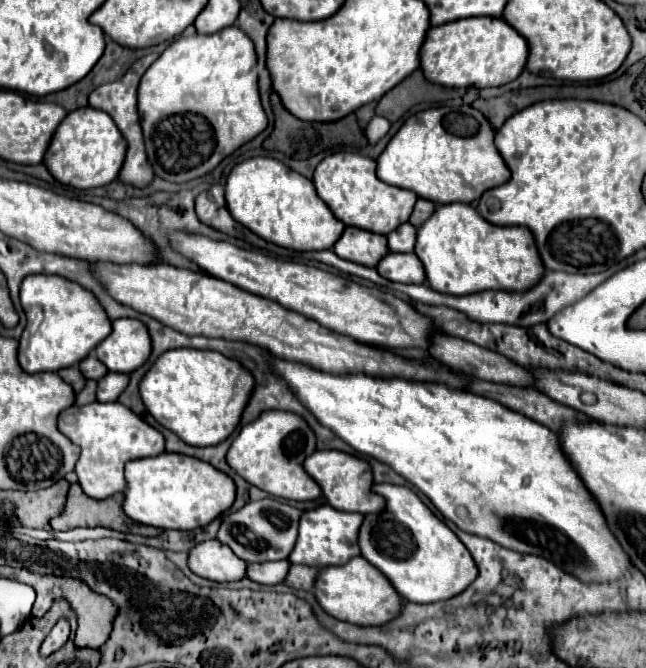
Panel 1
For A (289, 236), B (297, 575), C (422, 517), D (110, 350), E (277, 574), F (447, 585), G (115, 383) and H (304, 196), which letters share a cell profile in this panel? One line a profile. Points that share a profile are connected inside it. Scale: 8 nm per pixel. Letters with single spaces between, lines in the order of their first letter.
A H
B
C F
D
E
G

